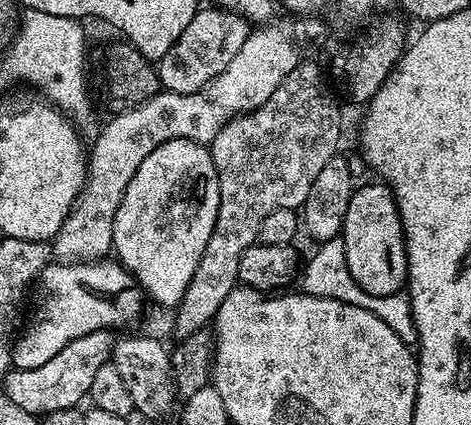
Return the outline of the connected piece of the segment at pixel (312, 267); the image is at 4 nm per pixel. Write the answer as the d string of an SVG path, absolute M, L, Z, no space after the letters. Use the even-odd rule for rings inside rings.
M341 237L328 239L327 242L321 243L317 248L319 250L307 262L305 259L304 269L300 274L300 282L302 278L301 293L356 304L360 308L372 312L372 316L380 316L380 320L384 320L384 324L388 324L388 328L392 328L392 332L396 332L396 336L400 336L400 340L404 340L407 344L417 343L416 324L412 316L409 297L405 293L372 296L368 292L364 292L364 288L360 288L360 284L356 284L356 280L352 280L352 276L348 272Z

